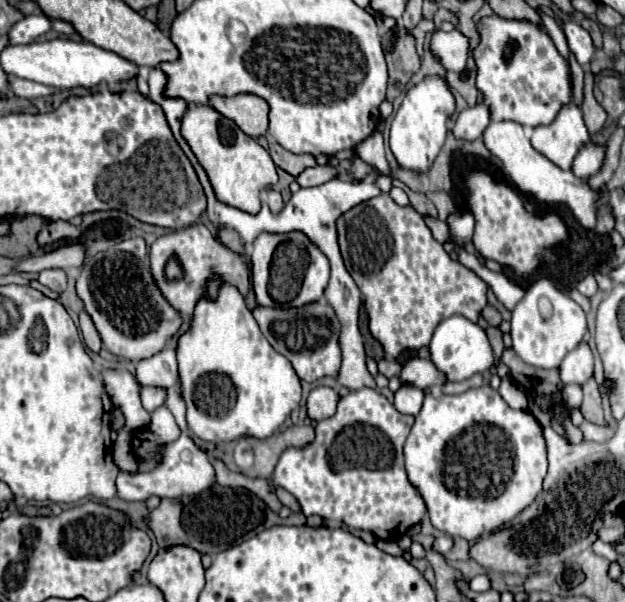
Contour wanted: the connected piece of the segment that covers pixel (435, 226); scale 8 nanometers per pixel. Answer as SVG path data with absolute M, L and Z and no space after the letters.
M424 216L424 222L426 222L426 226L432 232L432 236L438 242L446 242L448 240L448 226L446 226L446 222L442 222L438 218L432 218L432 216Z

